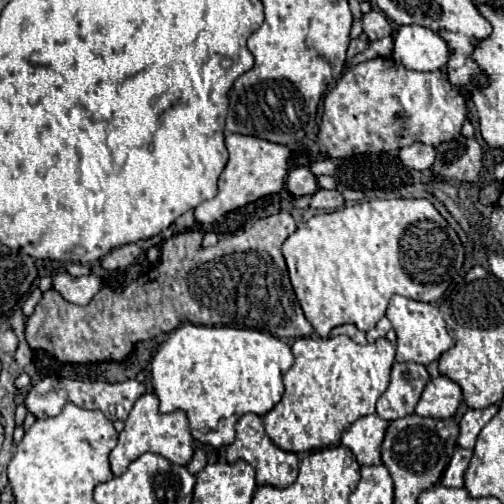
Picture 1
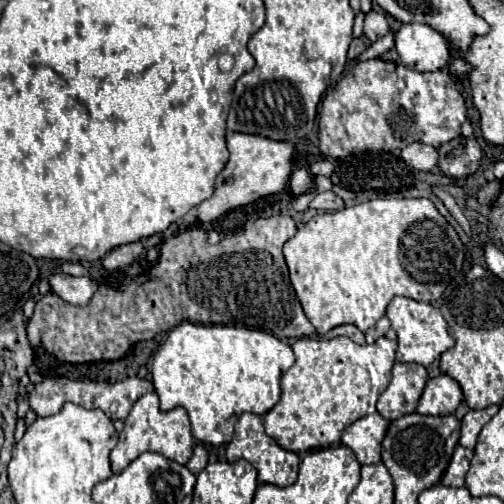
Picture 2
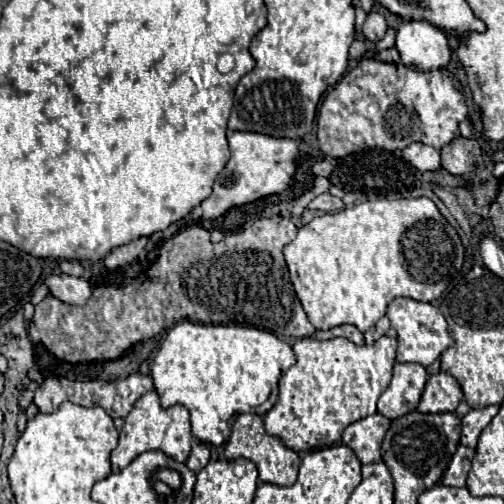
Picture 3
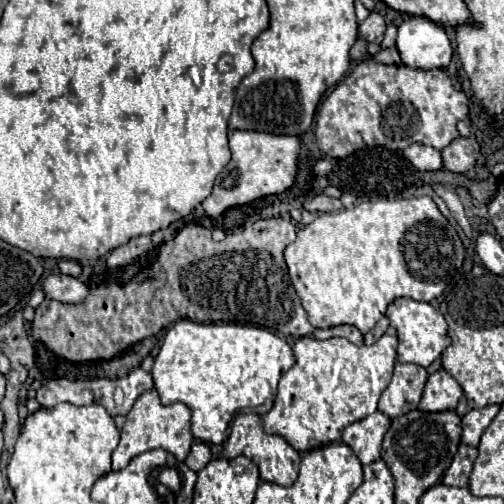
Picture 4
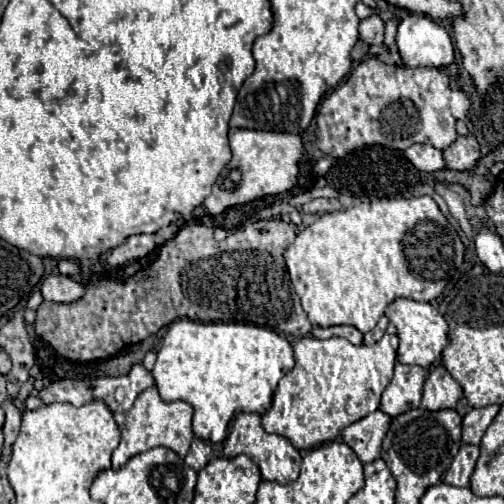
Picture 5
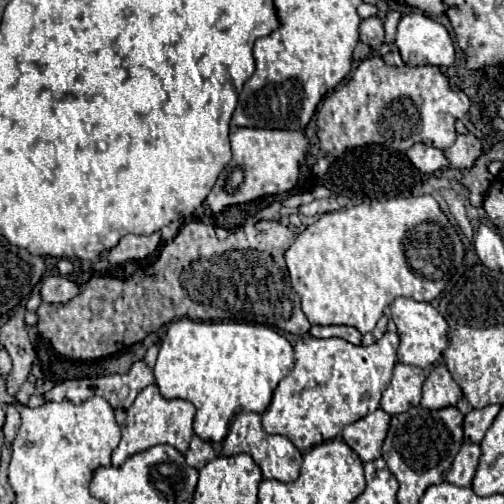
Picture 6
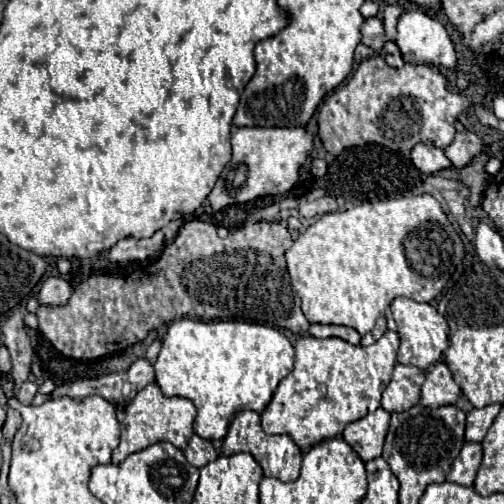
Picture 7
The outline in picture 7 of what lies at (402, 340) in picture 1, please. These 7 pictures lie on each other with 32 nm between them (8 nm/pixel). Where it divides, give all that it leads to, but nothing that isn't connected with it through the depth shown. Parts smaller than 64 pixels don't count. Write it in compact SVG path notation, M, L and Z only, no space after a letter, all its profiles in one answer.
M396 298L390 306L394 322L398 326L400 336L400 348L398 348L398 362L400 364L412 364L422 370L430 368L434 362L438 362L448 348L448 324L444 316L438 314L438 310L430 304L416 302L412 298Z

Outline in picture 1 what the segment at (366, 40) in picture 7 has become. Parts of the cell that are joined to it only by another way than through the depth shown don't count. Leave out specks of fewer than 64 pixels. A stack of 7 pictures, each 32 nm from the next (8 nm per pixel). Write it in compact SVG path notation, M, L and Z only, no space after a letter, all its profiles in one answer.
M370 10L368 14L362 16L362 24L364 24L364 34L368 36L370 42L380 40L380 38L392 34L392 26L390 26L388 18L382 12Z

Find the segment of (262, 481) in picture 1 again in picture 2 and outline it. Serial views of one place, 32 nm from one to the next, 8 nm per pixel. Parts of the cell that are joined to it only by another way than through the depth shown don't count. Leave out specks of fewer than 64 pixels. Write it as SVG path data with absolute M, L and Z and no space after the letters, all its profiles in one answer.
M242 414L238 418L234 438L226 446L226 458L228 458L228 462L240 460L240 458L248 460L258 470L258 482L260 484L274 484L274 486L294 484L296 476L298 476L298 464L300 464L300 458L294 452L280 448L276 444L276 440L264 432L264 424L258 414Z

